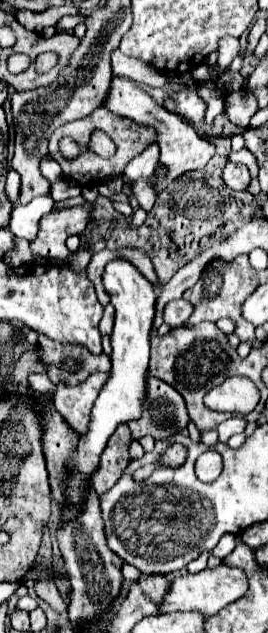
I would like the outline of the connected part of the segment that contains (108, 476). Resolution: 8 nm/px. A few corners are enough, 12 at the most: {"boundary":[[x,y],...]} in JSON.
{"boundary":[[123,425],[93,475],[99,495],[109,491],[129,465],[129,427]]}

